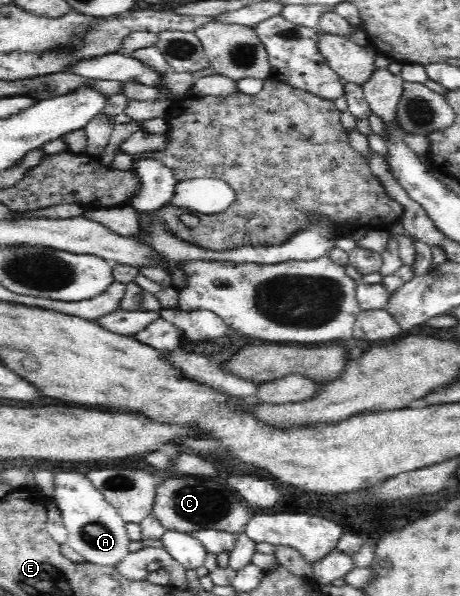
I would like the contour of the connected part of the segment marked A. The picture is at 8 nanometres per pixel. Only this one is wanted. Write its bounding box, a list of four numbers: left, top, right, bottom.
[53,472,132,567]

